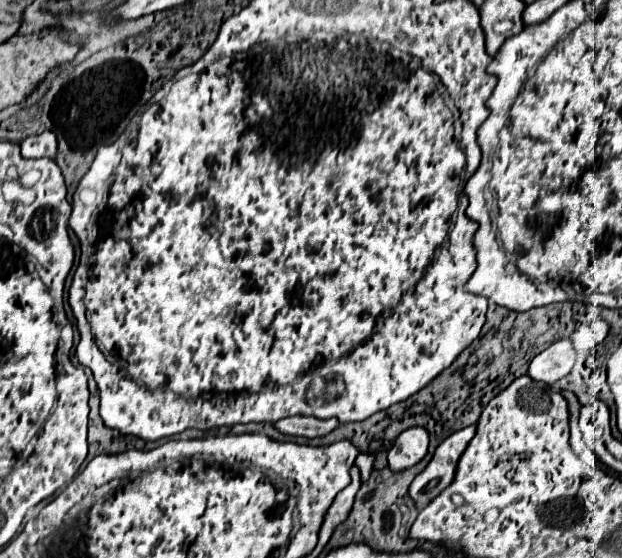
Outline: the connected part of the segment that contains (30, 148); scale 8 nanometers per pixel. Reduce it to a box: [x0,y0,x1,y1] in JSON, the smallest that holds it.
[20,133,56,159]

